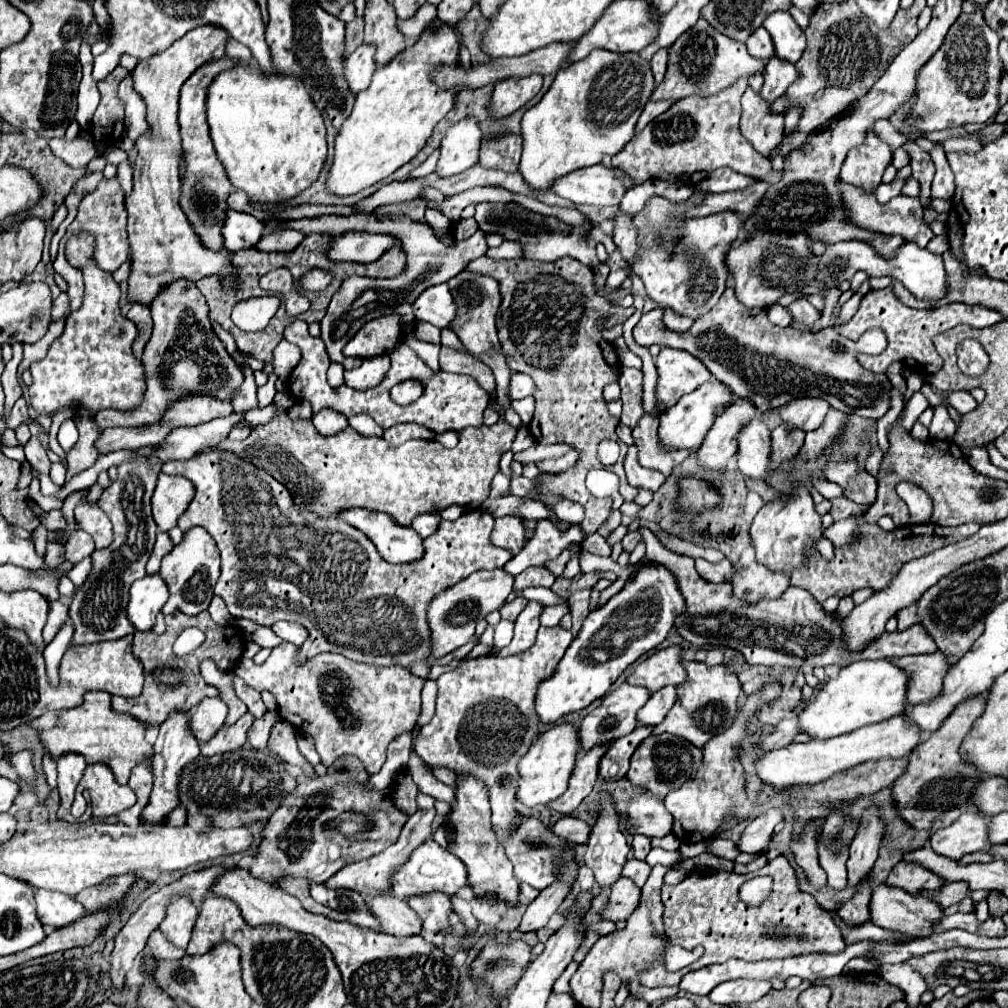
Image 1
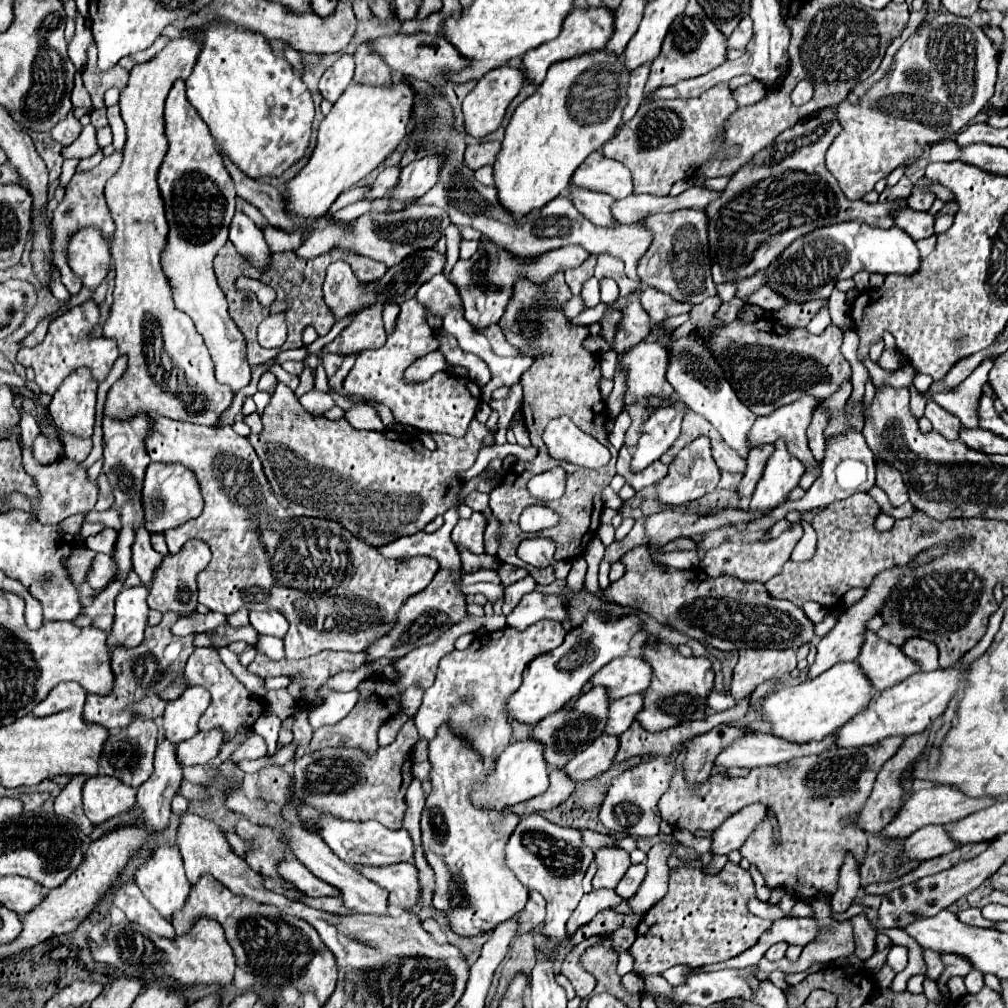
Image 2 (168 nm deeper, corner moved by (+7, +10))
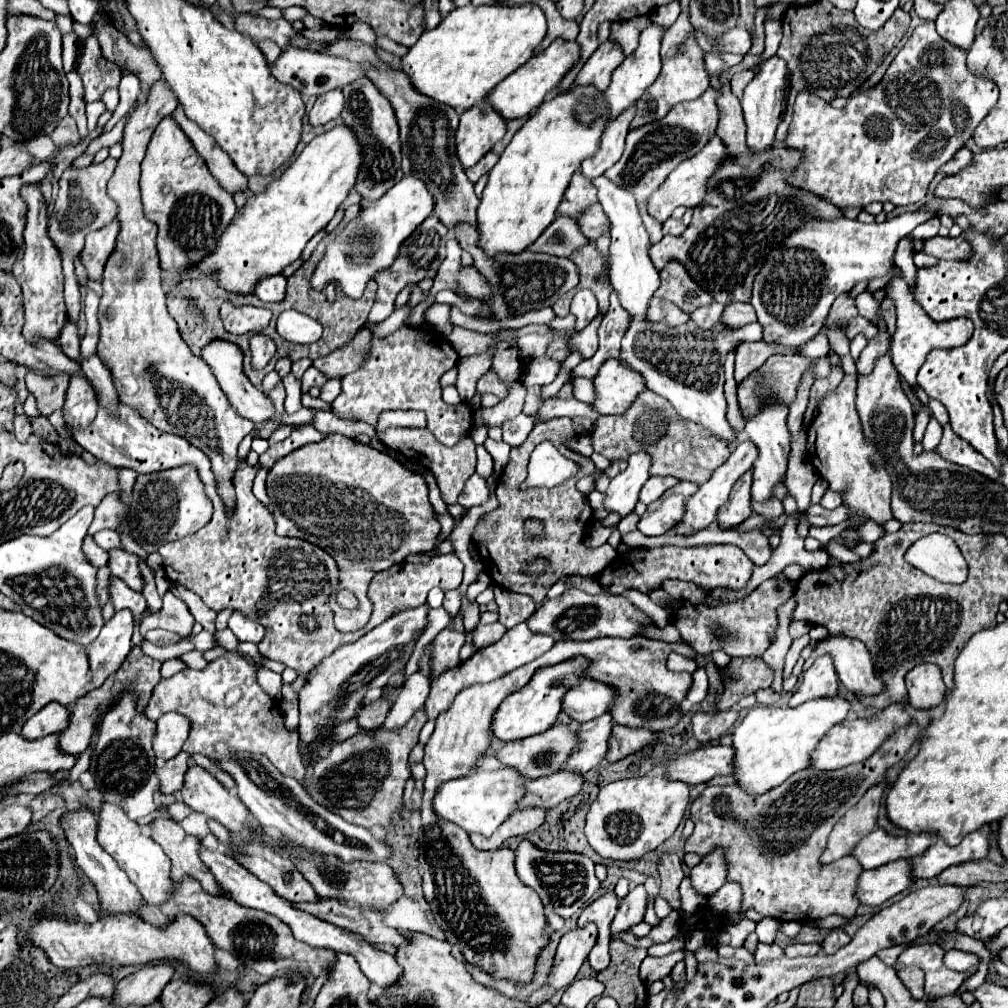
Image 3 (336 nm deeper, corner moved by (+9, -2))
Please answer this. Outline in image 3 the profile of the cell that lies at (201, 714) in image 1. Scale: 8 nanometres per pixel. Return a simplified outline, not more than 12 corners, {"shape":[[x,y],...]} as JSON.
{"shape":[[176,713],[156,721],[152,741],[156,757],[176,757],[188,719]]}

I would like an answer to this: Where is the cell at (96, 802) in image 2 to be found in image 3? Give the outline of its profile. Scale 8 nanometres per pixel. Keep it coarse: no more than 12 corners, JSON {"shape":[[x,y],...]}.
{"shape":[[104,803],[100,845],[118,861],[144,901],[172,895],[162,847]]}

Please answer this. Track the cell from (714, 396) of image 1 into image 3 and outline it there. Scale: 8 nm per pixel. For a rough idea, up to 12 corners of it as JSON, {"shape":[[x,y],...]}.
{"shape":[[630,455],[604,495],[604,509],[626,517],[648,481],[650,459]]}

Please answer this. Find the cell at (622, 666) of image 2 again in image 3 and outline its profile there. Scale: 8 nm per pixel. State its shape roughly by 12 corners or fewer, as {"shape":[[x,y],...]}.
{"shape":[[584,679],[562,697],[562,711],[590,721],[608,711],[614,691]]}

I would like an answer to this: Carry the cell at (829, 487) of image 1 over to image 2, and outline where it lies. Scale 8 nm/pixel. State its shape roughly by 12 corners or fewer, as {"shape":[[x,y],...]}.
{"shape":[[806,395],[758,417],[750,447],[780,437],[810,473],[818,463],[806,429],[818,399]]}

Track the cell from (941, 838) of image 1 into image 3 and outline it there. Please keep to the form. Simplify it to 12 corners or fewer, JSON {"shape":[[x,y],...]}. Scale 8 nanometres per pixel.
{"shape":[[912,861],[862,871],[860,905],[882,905],[910,887]]}

